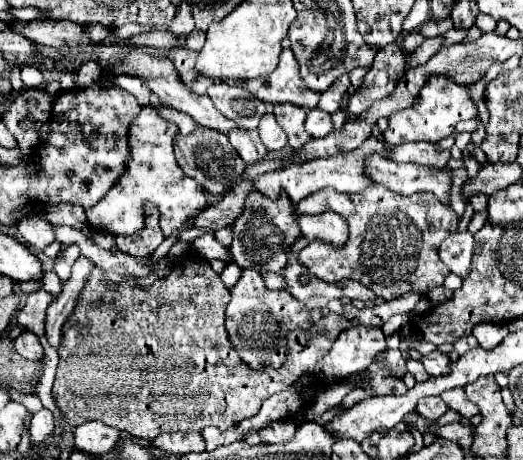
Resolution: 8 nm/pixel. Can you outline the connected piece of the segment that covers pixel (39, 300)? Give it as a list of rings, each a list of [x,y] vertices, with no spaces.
[[[38,289],[38,291],[30,293],[26,297],[22,313],[18,313],[18,325],[22,325],[24,329],[36,333],[38,337],[42,337],[44,327],[46,327],[46,307],[54,299],[56,297],[50,295],[48,291],[44,291],[44,289]]]

